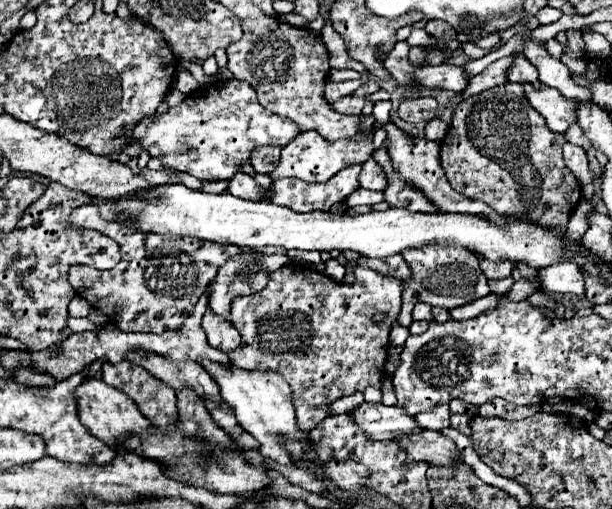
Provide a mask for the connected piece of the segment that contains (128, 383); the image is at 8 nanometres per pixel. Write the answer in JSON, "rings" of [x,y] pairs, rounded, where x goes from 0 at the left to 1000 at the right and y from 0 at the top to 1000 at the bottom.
{"rings":[[[198,709],[191,717],[168,713],[168,749],[181,760],[198,764],[208,780],[221,788],[221,796],[230,804],[230,811],[257,839],[276,839],[289,823],[289,780],[276,756],[266,756],[266,749],[257,749],[243,729],[230,725],[227,717],[214,717],[211,709]]]}

